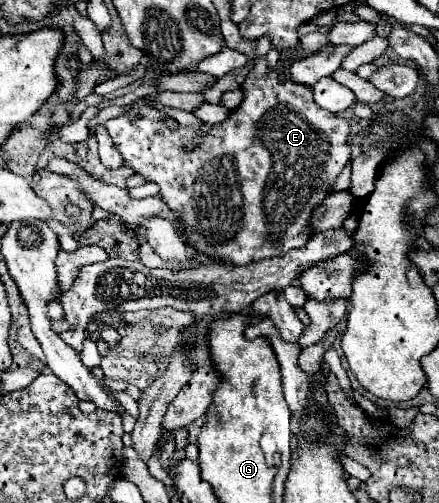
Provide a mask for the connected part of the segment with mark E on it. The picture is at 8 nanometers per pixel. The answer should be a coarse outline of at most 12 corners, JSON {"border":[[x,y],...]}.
{"border":[[254,60],[244,102],[106,128],[220,262],[284,256],[350,160],[350,126]]}

